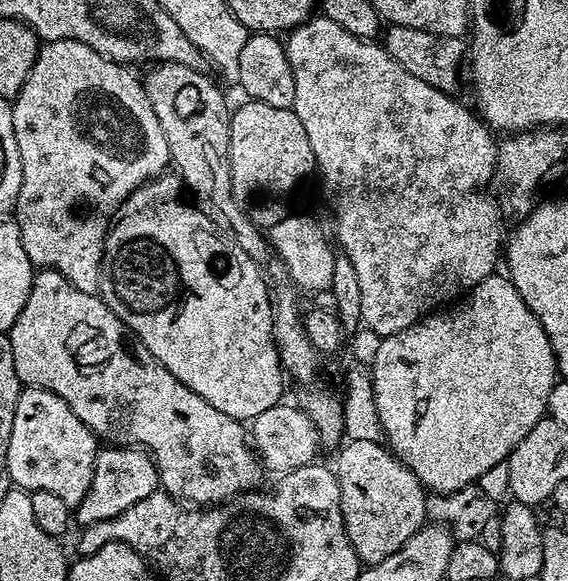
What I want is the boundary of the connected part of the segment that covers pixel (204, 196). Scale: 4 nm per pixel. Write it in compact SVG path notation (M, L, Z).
M160 64L149 69L144 76L146 93L154 107L160 126L164 126L164 138L168 138L170 159L183 185L190 188L189 195L198 209L221 232L235 240L254 260L265 261L268 240L257 228L259 225L238 205L239 197L230 173L230 113L226 96L198 68L183 64Z

